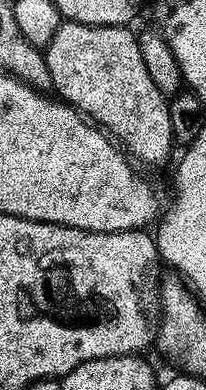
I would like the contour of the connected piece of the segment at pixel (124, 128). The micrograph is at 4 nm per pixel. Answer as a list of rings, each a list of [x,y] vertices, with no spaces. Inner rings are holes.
[[[62,21],[43,50],[51,86],[58,90],[60,101],[69,103],[86,119],[101,124],[105,118],[104,125],[122,143],[129,142],[128,149],[131,154],[133,149],[134,159],[165,162],[175,149],[169,103],[155,80],[151,80],[147,64],[143,64],[137,34],[125,29],[129,28]]]

